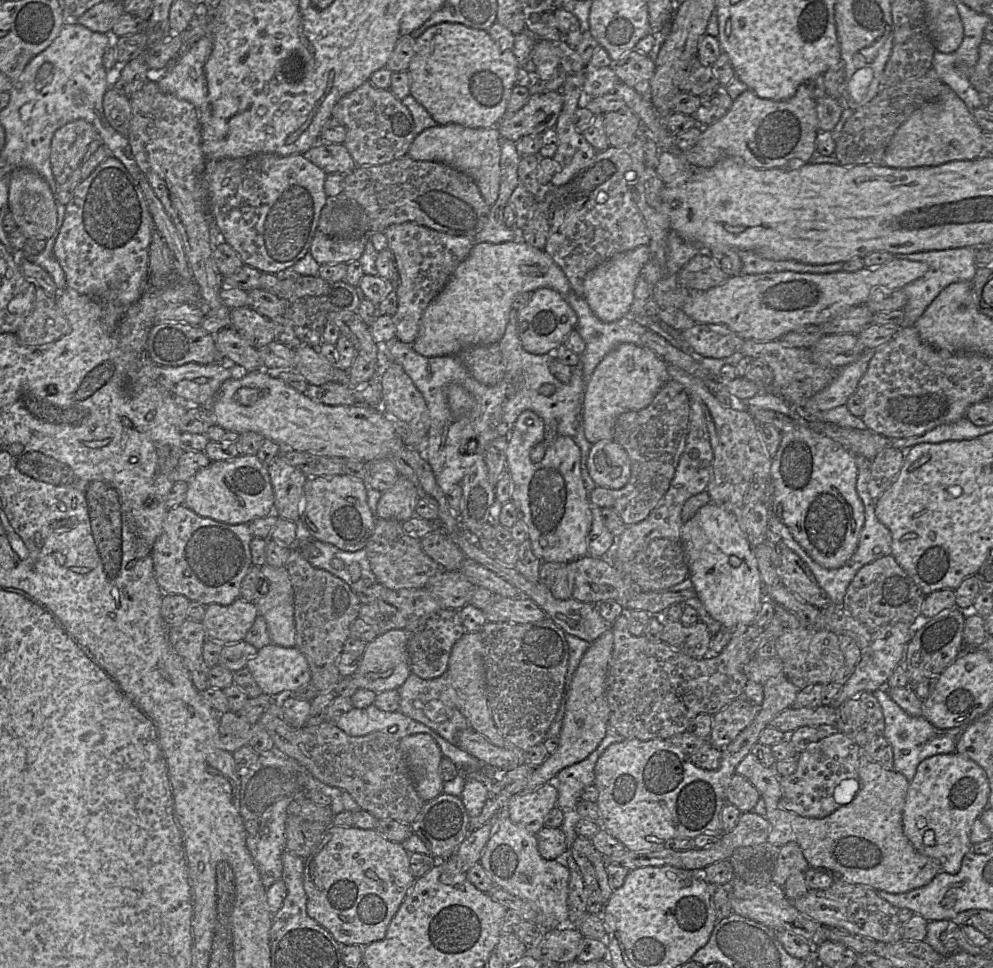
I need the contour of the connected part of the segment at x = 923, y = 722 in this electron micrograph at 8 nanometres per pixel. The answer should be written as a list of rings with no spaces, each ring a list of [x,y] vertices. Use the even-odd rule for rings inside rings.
[[[878,688],[874,696],[879,701],[884,716],[884,731],[882,735],[889,742],[893,752],[893,769],[900,772],[910,782],[916,772],[918,764],[937,754],[953,753],[956,745],[968,725],[961,725],[951,729],[940,729],[933,726],[923,716],[908,715],[889,695],[886,688]]]

